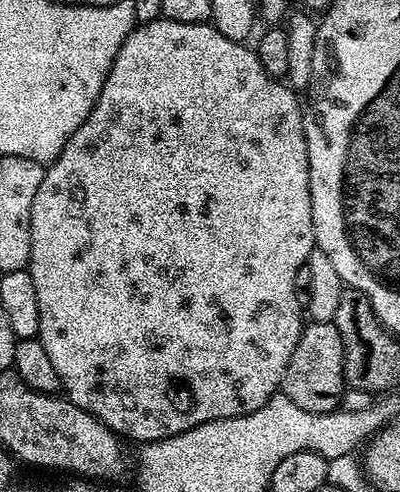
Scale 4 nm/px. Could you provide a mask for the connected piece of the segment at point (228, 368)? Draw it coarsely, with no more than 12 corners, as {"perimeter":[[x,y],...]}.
{"perimeter":[[137,24],[31,202],[36,339],[126,441],[278,395],[305,118]]}

